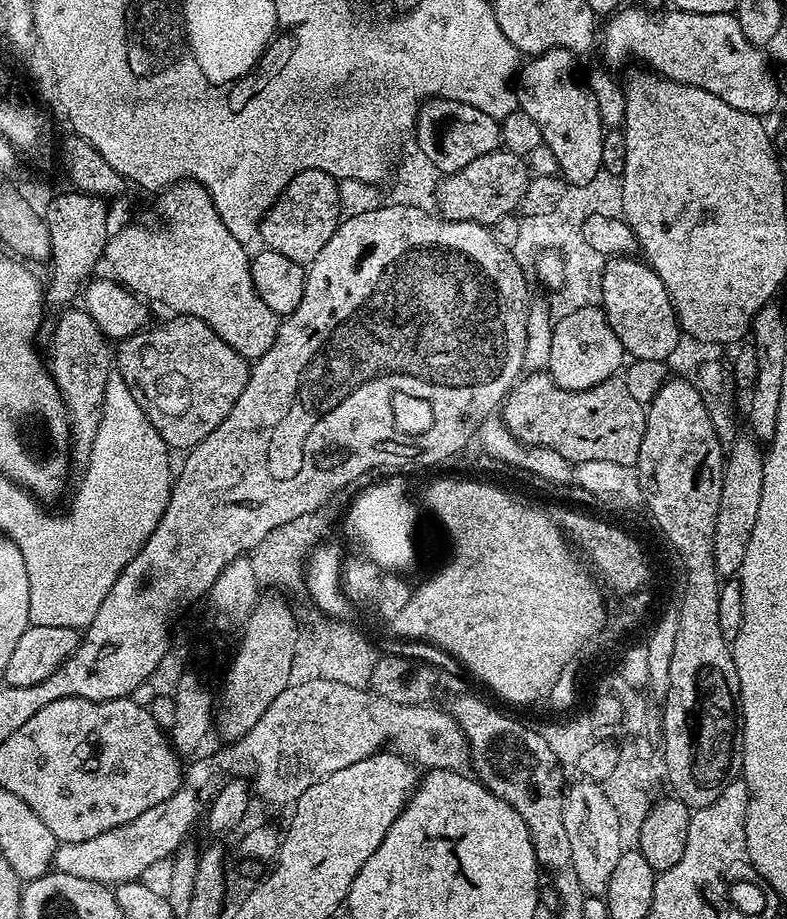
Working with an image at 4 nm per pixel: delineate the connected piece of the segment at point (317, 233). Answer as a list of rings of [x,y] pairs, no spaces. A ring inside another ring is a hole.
[[[303,168],[282,190],[282,194],[273,202],[268,213],[260,221],[258,236],[263,240],[263,247],[269,252],[283,254],[285,258],[290,258],[290,262],[298,262],[305,266],[314,262],[318,258],[318,253],[322,251],[322,246],[334,238],[334,230],[340,225],[342,213],[340,213],[340,188],[335,176],[326,174],[317,168]]]

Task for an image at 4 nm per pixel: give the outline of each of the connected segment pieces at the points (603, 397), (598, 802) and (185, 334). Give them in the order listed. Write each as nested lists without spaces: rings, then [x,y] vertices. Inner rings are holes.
[[[544,370],[529,371],[512,388],[502,404],[502,419],[522,443],[534,448],[549,448],[576,464],[618,462],[635,465],[640,459],[642,438],[648,425],[645,405],[638,403],[630,390],[626,390],[623,378],[603,380],[598,386],[571,392],[558,387]]]
[[[581,779],[581,784],[576,784],[567,789],[564,798],[564,821],[566,822],[566,834],[570,834],[570,850],[572,851],[572,869],[578,874],[578,882],[582,882],[585,893],[604,894],[608,891],[608,879],[614,874],[614,866],[618,866],[618,858],[629,851],[633,846],[628,843],[628,816],[616,816],[612,812],[612,800],[600,792],[600,788],[594,787],[594,779]]]
[[[177,315],[172,319],[176,320],[119,341],[114,352],[114,368],[126,378],[134,402],[142,406],[142,414],[150,418],[169,449],[190,450],[234,410],[234,402],[238,402],[238,394],[242,394],[248,381],[250,364],[222,342],[206,322],[193,316]]]

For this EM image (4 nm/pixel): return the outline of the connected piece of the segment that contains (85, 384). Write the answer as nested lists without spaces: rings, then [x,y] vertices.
[[[76,308],[62,313],[54,326],[50,371],[60,391],[64,393],[75,453],[77,450],[80,456],[84,456],[93,446],[94,435],[97,434],[98,423],[101,421],[101,404],[105,396],[106,378],[112,371],[112,348],[88,312]]]

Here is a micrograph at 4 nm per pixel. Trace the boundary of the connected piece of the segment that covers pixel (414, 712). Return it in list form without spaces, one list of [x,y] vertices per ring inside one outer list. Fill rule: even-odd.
[[[332,680],[288,686],[254,724],[254,729],[228,746],[230,764],[236,774],[245,771],[252,760],[255,793],[257,790],[270,802],[288,804],[294,804],[315,782],[372,756],[385,746],[391,746],[399,755],[423,769],[446,769],[449,772],[470,769],[473,779],[480,781],[483,773],[480,772],[481,751],[477,751],[477,743],[469,744],[460,724],[449,711],[433,706],[390,702],[366,688]]]

